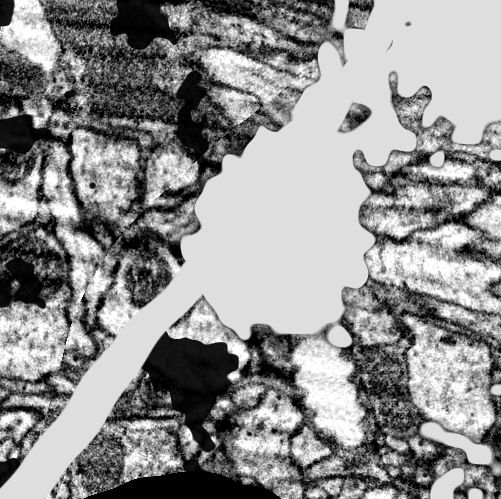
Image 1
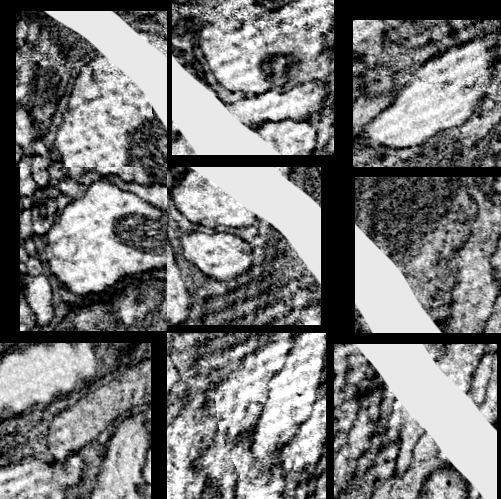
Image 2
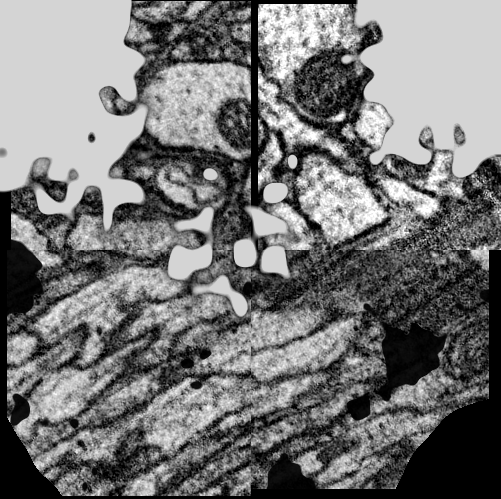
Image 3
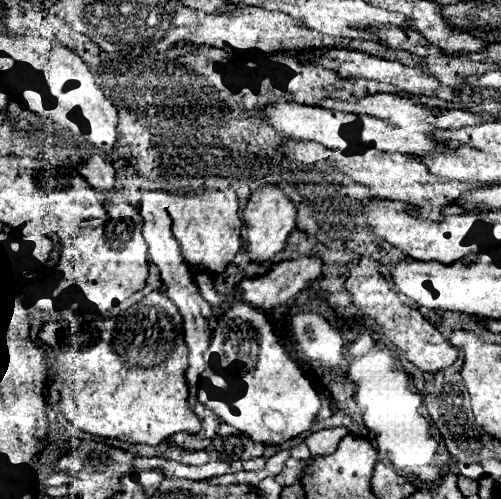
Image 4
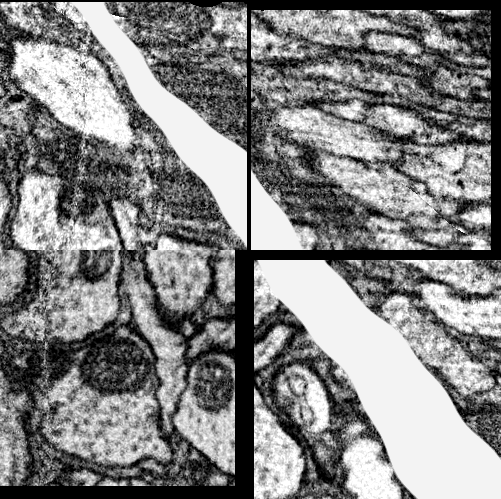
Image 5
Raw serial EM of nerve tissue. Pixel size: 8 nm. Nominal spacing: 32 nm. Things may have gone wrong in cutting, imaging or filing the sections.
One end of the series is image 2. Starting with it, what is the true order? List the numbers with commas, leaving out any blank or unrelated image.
2, 4, 1, 5, 3

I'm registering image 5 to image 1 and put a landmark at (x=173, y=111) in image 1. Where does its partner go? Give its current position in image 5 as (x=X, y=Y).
(x=292, y=182)

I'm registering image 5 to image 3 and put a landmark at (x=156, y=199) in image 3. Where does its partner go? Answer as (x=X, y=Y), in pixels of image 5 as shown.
(x=337, y=410)

